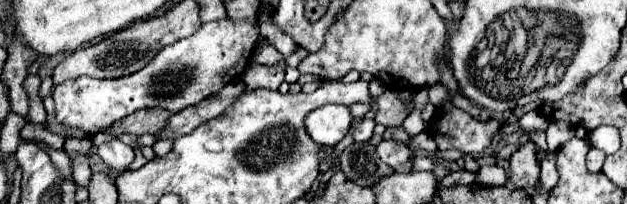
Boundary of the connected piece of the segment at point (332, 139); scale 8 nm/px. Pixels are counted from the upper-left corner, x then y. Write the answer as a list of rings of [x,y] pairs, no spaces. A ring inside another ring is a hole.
[[[323,105],[305,117],[305,127],[313,141],[317,141],[319,145],[333,147],[345,137],[347,129],[351,125],[351,119],[353,117],[351,117],[349,107]]]

